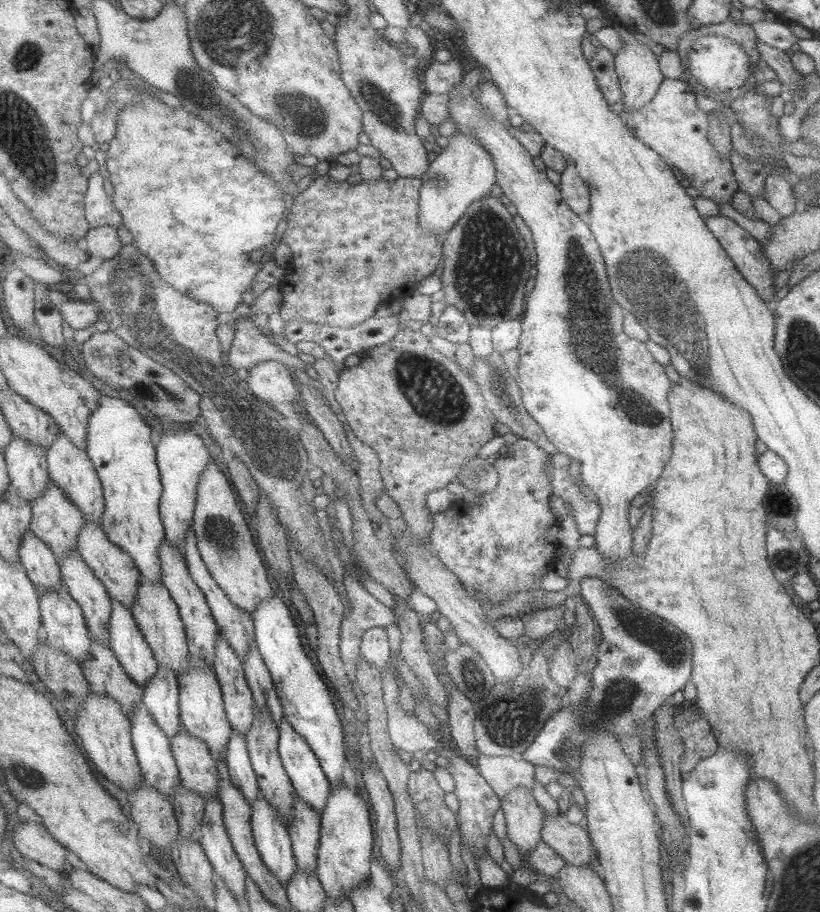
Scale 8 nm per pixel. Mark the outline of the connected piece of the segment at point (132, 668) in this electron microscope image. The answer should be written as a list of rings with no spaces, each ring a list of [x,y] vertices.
[[[112,602],[111,647],[127,674],[145,688],[157,676],[160,662],[139,628],[132,608]]]

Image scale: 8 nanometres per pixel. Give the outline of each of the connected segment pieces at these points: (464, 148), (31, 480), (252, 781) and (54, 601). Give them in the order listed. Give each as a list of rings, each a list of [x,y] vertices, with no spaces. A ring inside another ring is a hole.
[[[462,132],[454,133],[449,138],[449,145],[439,152],[426,174],[422,176],[420,198],[422,229],[424,232],[446,236],[465,216],[470,204],[491,195],[495,184],[498,184],[498,169],[492,153],[487,152],[474,136]]]
[[[15,436],[5,454],[11,487],[19,491],[19,497],[27,499],[31,504],[43,497],[52,480],[46,446],[31,444]]]
[[[234,730],[227,751],[231,780],[253,805],[253,802],[259,798],[260,784],[250,757],[245,734]]]
[[[65,585],[59,588],[59,591],[51,591],[51,593],[47,591],[41,596],[44,638],[48,640],[50,646],[59,652],[64,652],[83,667],[84,660],[91,656],[93,638],[81,605],[71,597],[71,592]]]

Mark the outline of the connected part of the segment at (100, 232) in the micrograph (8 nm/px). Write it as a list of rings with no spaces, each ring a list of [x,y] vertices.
[[[114,226],[92,228],[86,234],[86,250],[90,256],[102,258],[103,262],[115,258],[123,247],[123,242]]]

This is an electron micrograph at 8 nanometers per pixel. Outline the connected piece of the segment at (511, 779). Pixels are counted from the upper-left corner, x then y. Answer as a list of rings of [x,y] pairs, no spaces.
[[[481,753],[477,762],[478,771],[502,801],[518,786],[534,788],[537,766],[523,756],[496,757]]]

